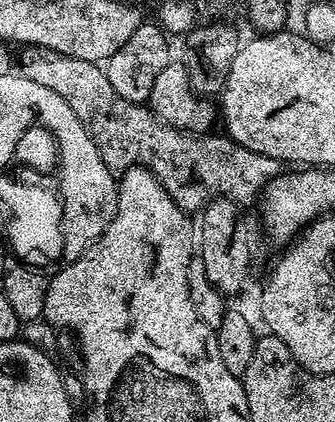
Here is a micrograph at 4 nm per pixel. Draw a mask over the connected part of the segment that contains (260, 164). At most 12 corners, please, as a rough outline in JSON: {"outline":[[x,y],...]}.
{"outline":[[27,46],[20,72],[111,172],[145,166],[181,210],[255,201],[276,159],[124,100],[97,62]]}

